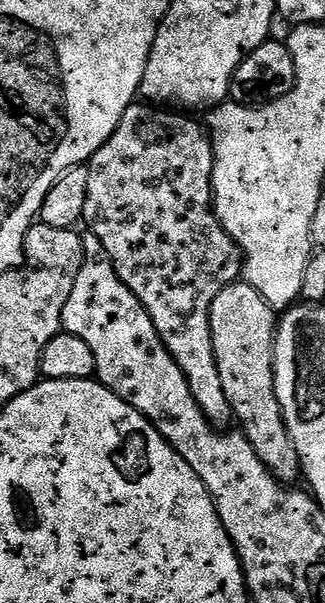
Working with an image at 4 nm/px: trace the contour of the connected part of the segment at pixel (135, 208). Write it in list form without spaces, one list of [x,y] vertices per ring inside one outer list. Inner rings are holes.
[[[135,105],[129,107],[109,141],[91,157],[89,161],[90,172],[88,173],[88,201],[84,201],[84,223],[89,234],[95,235],[104,245],[106,255],[112,261],[120,281],[128,285],[128,289],[144,305],[144,309],[152,317],[152,321],[158,330],[158,336],[168,349],[170,356],[180,365],[188,385],[192,389],[192,397],[196,397],[196,405],[204,413],[204,417],[216,429],[226,429],[231,426],[232,412],[228,405],[228,397],[224,397],[224,385],[220,385],[220,369],[216,369],[216,357],[212,349],[212,329],[210,328],[210,310],[212,301],[230,283],[239,282],[244,271],[242,252],[238,250],[238,244],[234,243],[227,231],[220,225],[220,221],[214,215],[212,202],[212,188],[214,185],[214,144],[209,130],[206,131],[197,123],[197,118],[187,117],[182,113],[175,113],[170,109],[159,109],[154,105]]]

